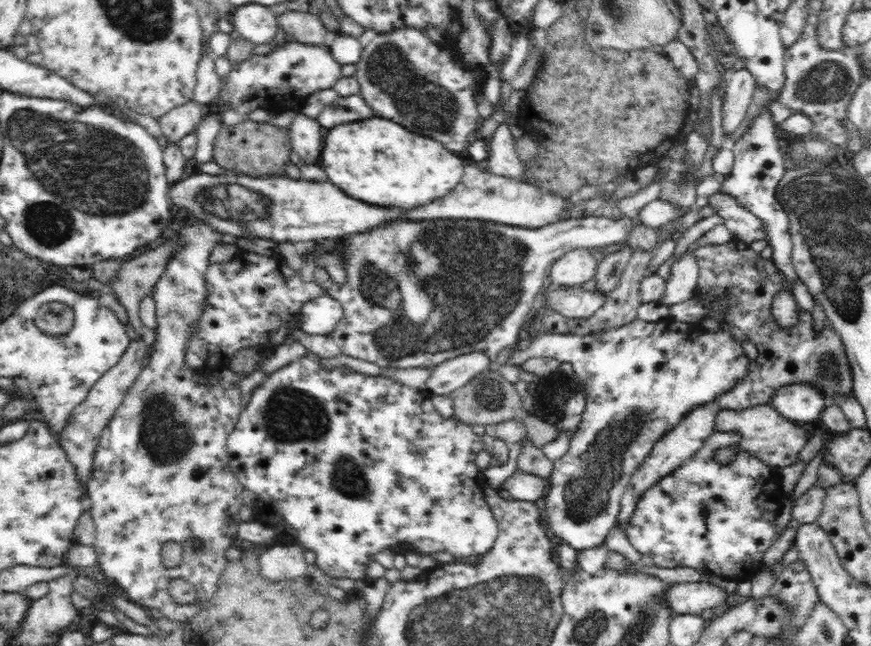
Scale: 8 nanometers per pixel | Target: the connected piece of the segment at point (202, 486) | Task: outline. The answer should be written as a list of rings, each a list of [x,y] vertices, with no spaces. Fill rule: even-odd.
[[[195,220],[195,223],[189,224],[186,228],[181,228],[180,232],[176,234],[176,239],[179,240],[179,247],[175,250],[175,253],[171,256],[168,266],[158,283],[152,290],[154,301],[156,301],[156,317],[158,328],[156,329],[156,342],[147,348],[149,352],[149,365],[142,370],[138,375],[138,378],[134,380],[134,384],[131,384],[126,392],[126,397],[122,405],[116,410],[114,417],[110,419],[102,430],[98,447],[94,454],[94,460],[92,462],[92,473],[90,474],[90,480],[86,482],[87,495],[91,500],[90,514],[94,523],[96,523],[96,539],[97,541],[93,545],[93,549],[97,554],[97,562],[99,563],[101,571],[108,577],[112,578],[120,588],[122,588],[125,594],[128,594],[130,600],[137,603],[140,606],[146,606],[146,608],[157,608],[163,613],[163,616],[167,616],[174,622],[187,622],[192,617],[196,616],[197,612],[204,608],[203,604],[211,597],[214,596],[216,589],[218,588],[219,578],[221,577],[224,567],[229,563],[227,560],[226,551],[238,542],[238,526],[242,520],[239,515],[239,508],[243,505],[242,492],[244,492],[245,486],[238,480],[234,471],[230,468],[229,453],[227,450],[227,438],[230,436],[230,432],[234,430],[240,413],[244,410],[242,405],[242,394],[240,393],[237,384],[248,374],[236,374],[232,372],[227,366],[221,371],[207,372],[206,370],[190,370],[190,367],[185,363],[185,350],[186,345],[192,340],[192,334],[196,332],[196,326],[202,310],[204,310],[204,302],[206,302],[206,296],[208,296],[208,290],[206,289],[206,272],[210,267],[210,252],[216,248],[216,245],[220,243],[222,233],[219,233],[216,228],[211,227],[206,221]],[[196,373],[202,375],[204,378],[208,376],[217,377],[209,383],[198,383]],[[167,542],[176,542],[182,545],[183,559],[180,565],[176,568],[168,569],[162,564],[160,558],[160,550],[162,546]],[[200,542],[202,549],[196,549],[194,544]],[[176,578],[183,578],[186,582],[195,588],[196,600],[194,604],[180,604],[180,602],[174,601],[172,594],[168,588],[170,580]]]

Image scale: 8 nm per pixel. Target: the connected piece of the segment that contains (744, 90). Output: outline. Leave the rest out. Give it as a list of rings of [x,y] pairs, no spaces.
[[[746,68],[736,72],[730,69],[721,71],[725,84],[725,96],[721,107],[722,128],[725,134],[729,135],[746,118],[757,84]]]

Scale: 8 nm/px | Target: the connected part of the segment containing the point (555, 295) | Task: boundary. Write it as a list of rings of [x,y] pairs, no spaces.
[[[551,286],[544,292],[544,302],[548,307],[566,318],[590,318],[604,306],[606,300],[606,296],[586,292],[579,287],[557,289]]]

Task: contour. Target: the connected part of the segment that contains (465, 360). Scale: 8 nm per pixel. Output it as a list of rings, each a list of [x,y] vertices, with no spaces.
[[[468,352],[436,365],[430,373],[425,389],[431,395],[450,396],[454,390],[477,380],[488,372],[491,360],[485,352]]]

